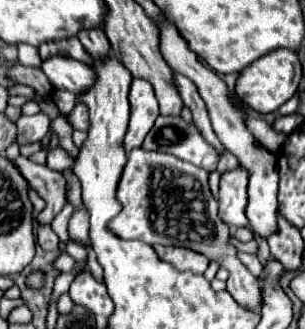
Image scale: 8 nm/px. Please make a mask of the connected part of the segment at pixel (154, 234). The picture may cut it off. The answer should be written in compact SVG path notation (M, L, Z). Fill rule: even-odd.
M131 149L127 153L127 165L123 167L117 199L123 205L121 213L109 221L111 233L119 239L139 239L149 245L177 245L203 253L215 259L231 275L227 279L227 291L247 311L261 307L261 281L255 279L247 267L237 259L237 251L227 243L231 231L217 215L217 199L209 191L209 173L191 163L179 161L167 153L151 153L143 149Z

